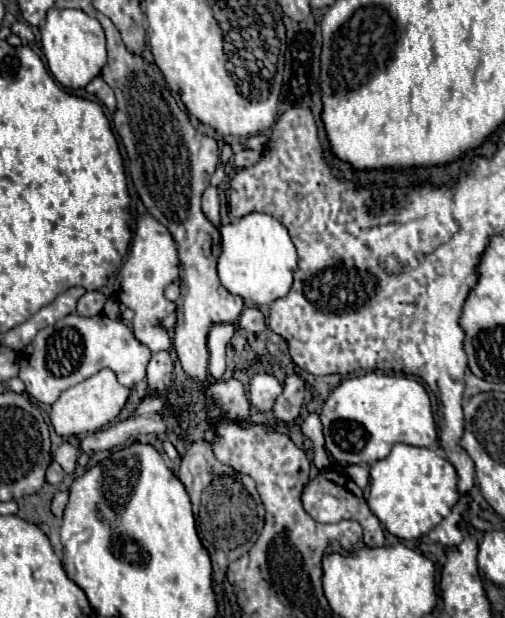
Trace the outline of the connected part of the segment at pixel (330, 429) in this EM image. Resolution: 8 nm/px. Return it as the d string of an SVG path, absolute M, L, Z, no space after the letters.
M377 371L341 381L323 401L319 419L323 423L325 449L343 467L385 459L395 443L431 447L437 439L425 387L415 379L389 377Z

